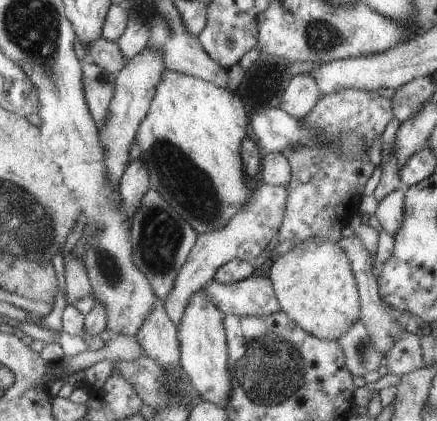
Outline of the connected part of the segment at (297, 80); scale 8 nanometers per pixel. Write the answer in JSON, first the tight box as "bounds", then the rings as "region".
{"bounds":[280,73,321,120],"region":[[[305,73],[292,77],[283,93],[280,107],[289,115],[302,120],[313,107],[317,106],[317,101],[321,97],[317,81],[309,73]]]}

